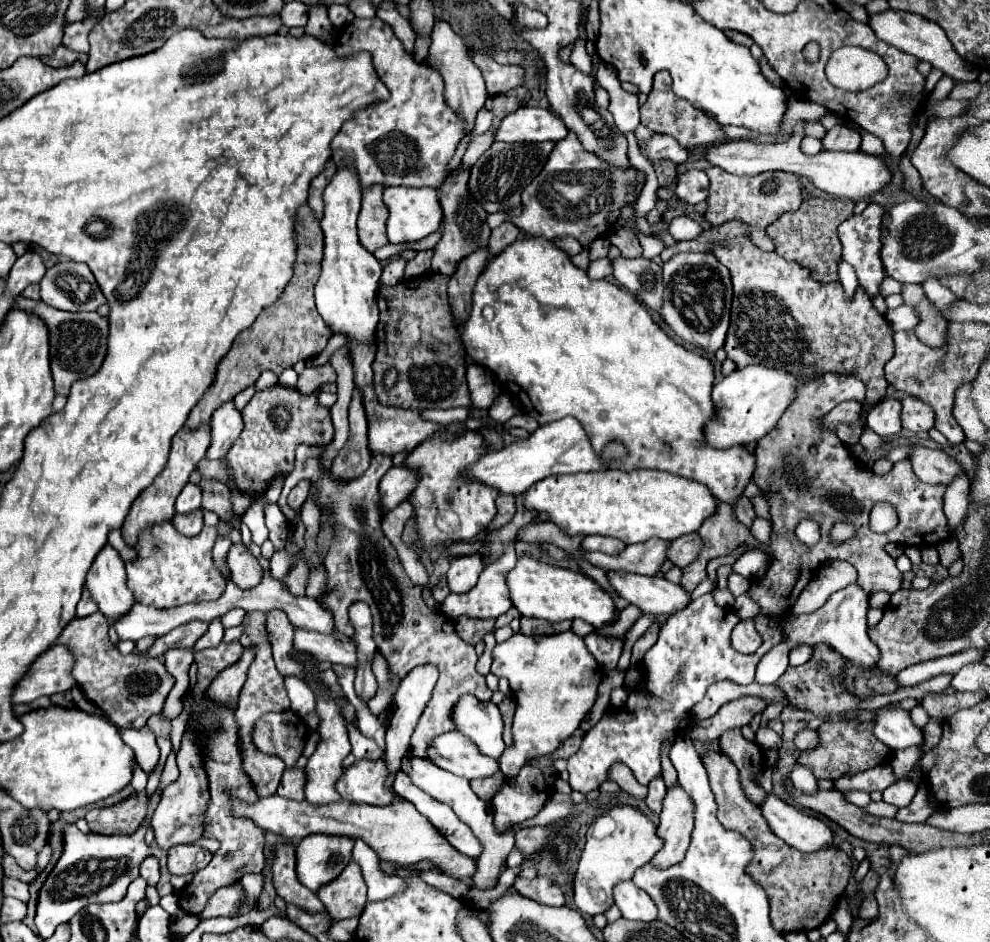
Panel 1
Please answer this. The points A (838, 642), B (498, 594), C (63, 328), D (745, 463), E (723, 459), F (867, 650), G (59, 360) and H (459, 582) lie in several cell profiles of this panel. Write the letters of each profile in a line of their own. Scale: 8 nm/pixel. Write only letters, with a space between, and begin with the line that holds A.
A F
B
C G
D E
H

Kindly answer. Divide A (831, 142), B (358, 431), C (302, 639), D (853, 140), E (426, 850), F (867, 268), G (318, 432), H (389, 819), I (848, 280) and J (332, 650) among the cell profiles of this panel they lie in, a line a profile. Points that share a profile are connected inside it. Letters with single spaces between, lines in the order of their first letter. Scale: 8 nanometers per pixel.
A D
B
C J
E H
F
G
I

